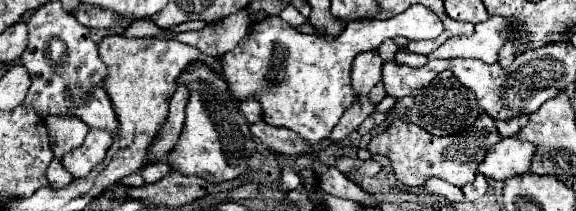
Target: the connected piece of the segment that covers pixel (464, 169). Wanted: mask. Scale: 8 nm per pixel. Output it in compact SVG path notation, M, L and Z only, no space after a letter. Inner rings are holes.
M411 98L397 100L397 118L387 130L371 138L371 142L367 144L367 150L371 154L377 152L377 154L389 156L393 162L395 176L407 186L423 186L429 180L429 176L441 178L459 188L465 184L471 184L477 176L479 162L483 162L483 156L487 154L487 148L501 140L495 128L495 120L491 120L487 114L481 114L469 132L459 132L453 136L431 136L423 128L403 120L403 114L411 108L409 100Z

